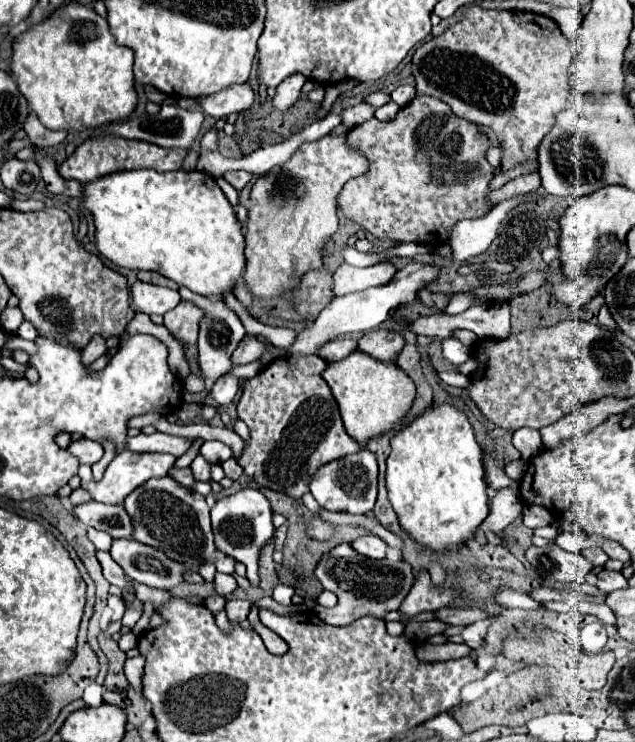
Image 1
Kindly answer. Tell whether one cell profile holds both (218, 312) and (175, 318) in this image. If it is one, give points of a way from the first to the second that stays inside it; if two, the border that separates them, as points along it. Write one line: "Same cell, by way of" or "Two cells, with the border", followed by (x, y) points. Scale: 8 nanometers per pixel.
Two cells, with the border (181, 300), (197, 305), (205, 313), (204, 318), (200, 321), (199, 337), (197, 338), (197, 346), (195, 348)

